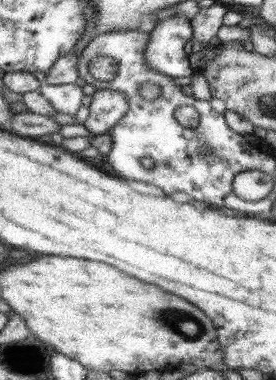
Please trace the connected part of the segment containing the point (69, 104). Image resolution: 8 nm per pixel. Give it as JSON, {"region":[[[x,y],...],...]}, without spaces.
{"region":[[[43,83],[38,91],[50,102],[57,113],[75,116],[85,95],[82,88],[73,84],[52,85]]]}

